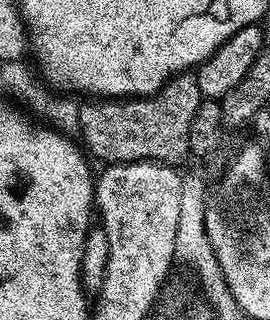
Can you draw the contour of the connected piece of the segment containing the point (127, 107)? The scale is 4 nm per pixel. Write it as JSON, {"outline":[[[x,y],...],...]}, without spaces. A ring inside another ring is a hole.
{"outline":[[[193,74],[174,76],[154,96],[93,98],[80,105],[79,136],[88,155],[98,156],[106,165],[155,160],[158,164],[177,166],[184,156],[190,155],[191,122],[202,99]]]}

